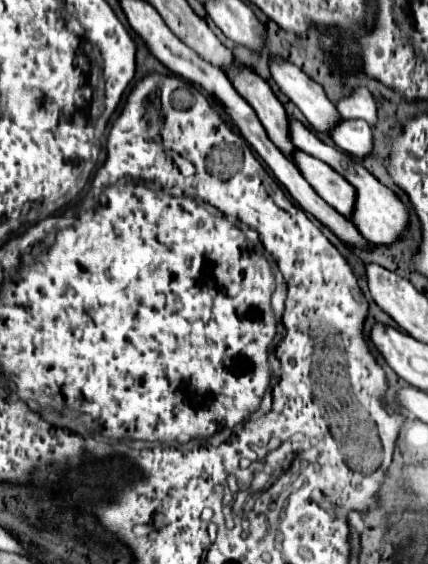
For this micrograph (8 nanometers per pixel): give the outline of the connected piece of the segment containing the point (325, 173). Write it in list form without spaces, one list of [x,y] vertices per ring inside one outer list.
[[[304,151],[294,153],[294,163],[300,169],[302,177],[314,187],[314,191],[332,205],[338,213],[350,219],[350,213],[354,211],[354,197],[356,189],[332,167],[322,163],[320,159],[310,157]]]

